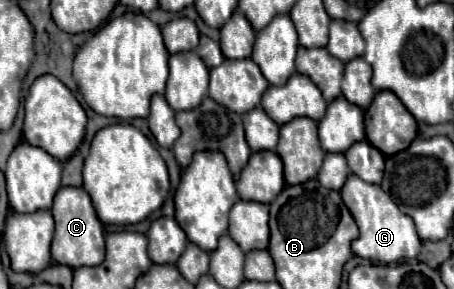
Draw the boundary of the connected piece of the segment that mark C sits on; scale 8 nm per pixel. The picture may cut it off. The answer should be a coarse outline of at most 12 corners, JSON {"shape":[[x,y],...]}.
{"shape":[[83,187],[55,195],[51,257],[71,269],[105,257],[103,225]]}

